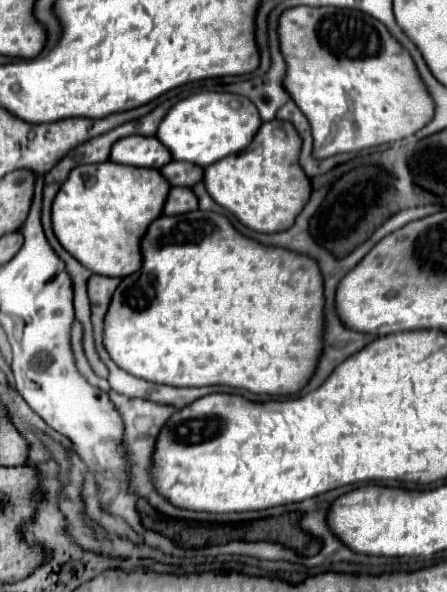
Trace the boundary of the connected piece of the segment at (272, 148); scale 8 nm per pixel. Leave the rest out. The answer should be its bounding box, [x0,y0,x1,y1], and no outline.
[202,120,312,234]

